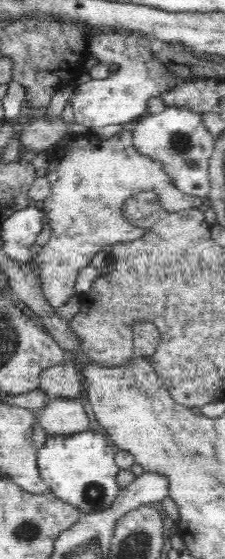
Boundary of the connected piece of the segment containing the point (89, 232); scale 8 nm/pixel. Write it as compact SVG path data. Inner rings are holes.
M122 130L111 138L100 140L94 136L75 137L50 158L46 174L51 190L43 200L51 228L51 237L33 256L32 264L39 270L44 297L50 306L60 308L75 294L78 272L106 244L132 242L142 238L142 230L123 226L120 212L124 202L142 191L154 191L166 212L180 212L198 207L201 200L178 190L161 162L142 156L135 150L130 130Z

